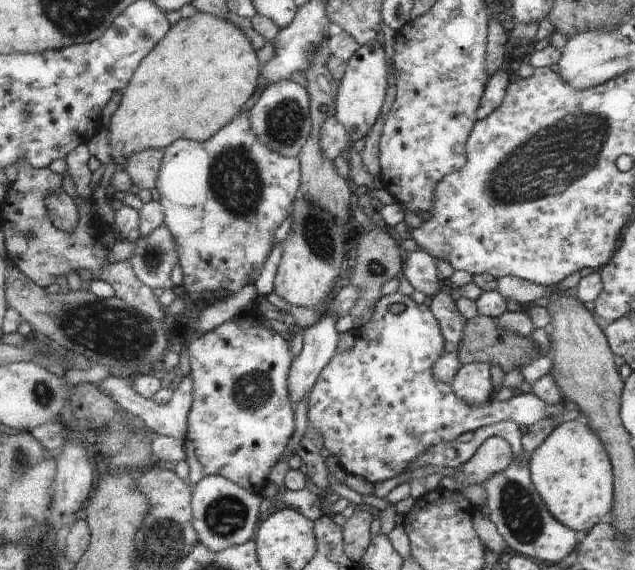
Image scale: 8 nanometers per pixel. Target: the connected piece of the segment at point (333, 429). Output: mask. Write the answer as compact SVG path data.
M402 292L382 297L376 304L374 318L367 326L355 329L354 332L355 346L350 350L336 352L310 395L310 428L316 426L324 432L326 448L333 456L340 458L340 465L347 473L366 477L374 484L400 476L407 470L406 464L425 453L424 450L427 451L430 446L452 442L464 432L475 431L488 424L512 420L518 425L529 427L548 418L558 426L566 420L576 421L579 418L578 412L568 412L565 401L546 404L534 393L516 394L506 401L489 399L480 406L466 406L454 394L450 384L438 382L434 378L434 364L440 360L446 346L440 322L424 303L416 304Z

